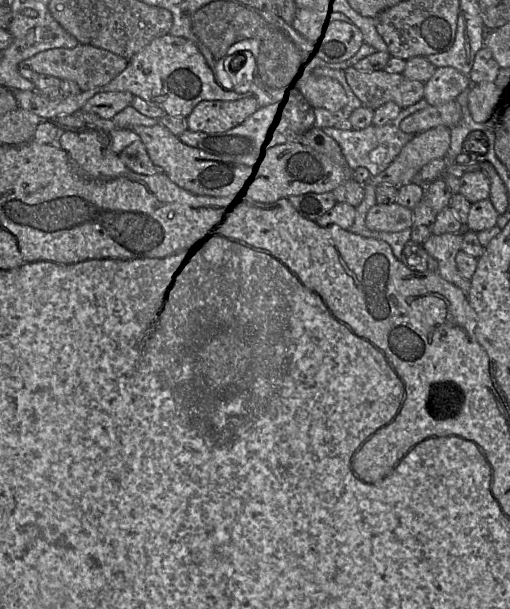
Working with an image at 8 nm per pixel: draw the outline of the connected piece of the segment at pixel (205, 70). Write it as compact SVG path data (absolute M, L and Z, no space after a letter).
M169 33L153 39L134 54L129 59L126 68L112 81L103 86L92 88L91 96L98 92L110 91L129 91L133 95L139 96L145 101L158 106L169 115L185 118L189 115L193 106L202 99L238 98L249 95L249 87L246 82L241 87L233 87L231 85L222 87L196 45L186 38L173 36Z

